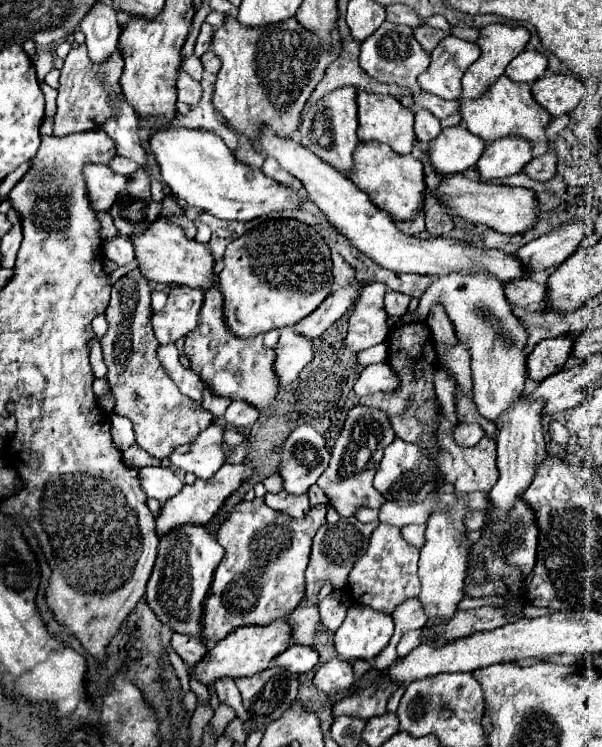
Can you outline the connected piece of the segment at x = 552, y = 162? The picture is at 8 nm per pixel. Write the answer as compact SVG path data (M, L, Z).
M546 152L546 154L534 158L530 164L526 164L524 174L528 174L532 180L538 180L538 182L552 180L552 176L556 174L556 154Z

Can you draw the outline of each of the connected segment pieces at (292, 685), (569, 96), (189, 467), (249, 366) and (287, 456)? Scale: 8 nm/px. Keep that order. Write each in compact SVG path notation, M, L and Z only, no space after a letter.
M266 668L250 678L236 678L250 720L262 728L278 720L296 700L298 678L284 668Z
M546 72L532 84L532 96L544 110L548 110L552 118L556 118L562 114L570 114L586 96L586 90L580 78L574 78L570 74Z
M210 424L194 442L184 444L170 454L170 466L180 472L194 472L198 478L208 480L224 464L228 452L222 448L222 432L222 426Z
M212 286L204 296L204 306L200 310L198 328L188 332L184 340L184 352L190 358L190 368L208 384L208 390L216 396L228 400L242 400L254 404L254 408L262 414L266 412L280 390L280 382L274 370L274 356L272 348L266 348L262 336L254 338L236 338L232 330L226 326L224 320L224 296L218 286Z
M302 424L288 434L280 452L278 474L282 486L292 494L306 494L316 484L320 474L328 468L330 450L326 448L324 436L312 426Z

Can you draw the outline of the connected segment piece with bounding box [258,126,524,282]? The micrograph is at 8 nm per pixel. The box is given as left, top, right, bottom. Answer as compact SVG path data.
M264 126L258 136L258 144L262 152L276 158L278 164L296 176L308 194L308 198L320 208L320 212L326 216L328 224L336 228L342 236L352 240L352 244L370 260L374 260L378 266L394 270L394 272L414 272L414 274L428 274L428 276L444 276L450 272L474 272L478 268L486 268L490 274L494 274L500 282L514 280L524 276L524 268L520 262L502 252L502 250L486 250L472 242L460 242L452 238L428 238L420 240L414 236L406 236L396 228L390 214L376 208L366 192L356 188L352 180L348 180L344 174L336 172L330 164L322 162L312 150L304 148L300 142L292 138L282 138L272 132L272 128Z

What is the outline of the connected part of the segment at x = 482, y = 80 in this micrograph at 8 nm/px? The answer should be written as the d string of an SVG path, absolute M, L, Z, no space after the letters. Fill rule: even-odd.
M488 24L488 26L480 28L480 36L476 40L476 46L482 50L482 54L472 66L468 66L468 70L462 76L462 98L472 100L472 98L478 98L480 92L484 94L488 84L492 84L498 76L504 74L504 68L508 66L508 62L526 48L528 40L530 40L530 32L522 26L512 28L506 24Z

